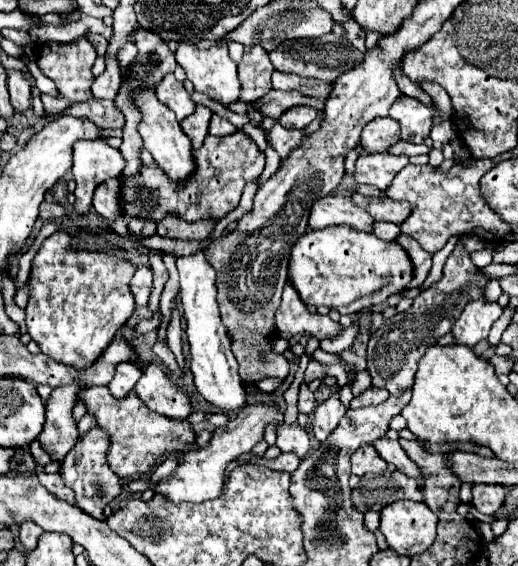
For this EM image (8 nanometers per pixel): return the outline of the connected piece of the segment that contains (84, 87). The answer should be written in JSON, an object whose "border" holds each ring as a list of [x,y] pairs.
{"border":[[[78,38],[76,42],[70,44],[56,44],[56,42],[48,42],[40,48],[40,56],[38,56],[38,68],[42,70],[42,74],[46,74],[48,78],[52,78],[56,82],[58,94],[60,96],[44,96],[48,102],[44,102],[44,110],[46,114],[62,114],[66,108],[70,108],[76,102],[88,102],[92,98],[92,64],[96,60],[96,50],[94,46],[86,40],[86,38]]]}

